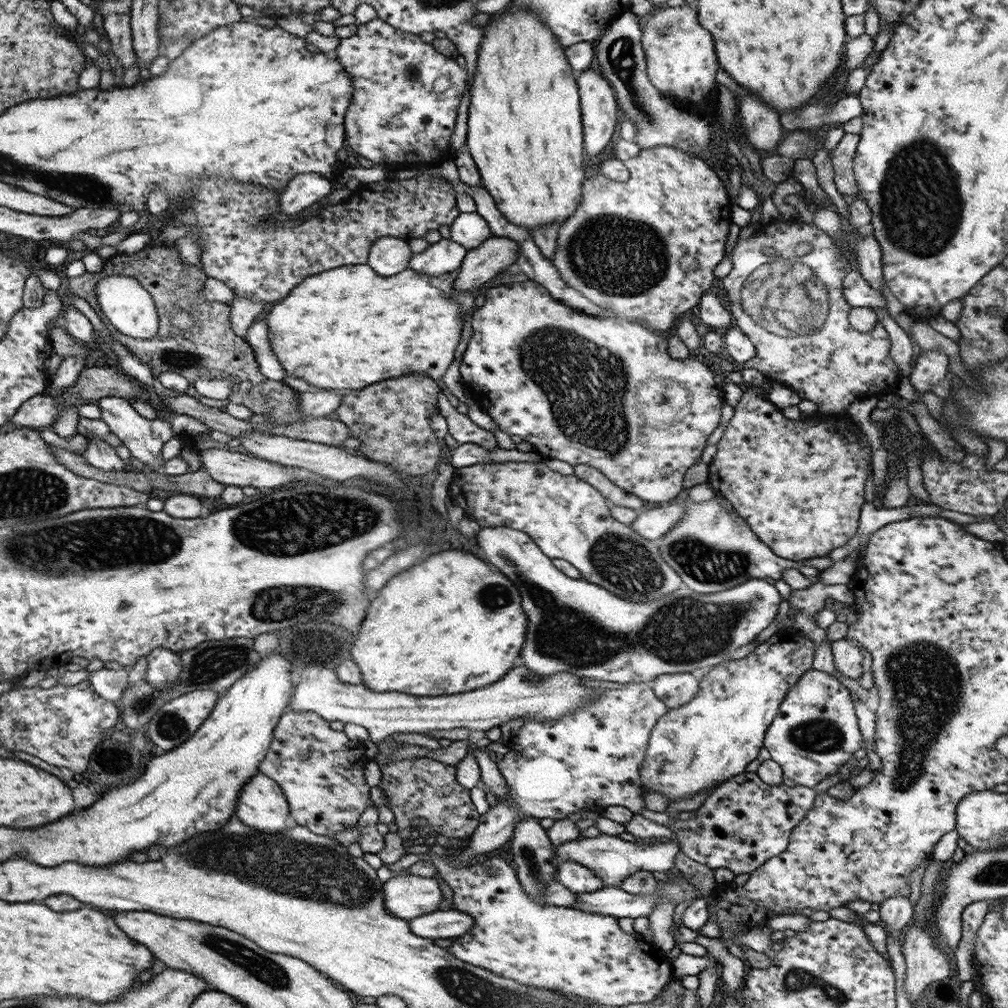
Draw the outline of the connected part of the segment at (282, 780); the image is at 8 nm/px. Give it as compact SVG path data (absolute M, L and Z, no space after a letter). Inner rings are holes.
M286 710L277 724L273 735L272 746L261 764L260 773L272 777L279 785L289 803L294 820L304 825L318 836L331 836L359 824L364 812L364 804L371 800L370 789L364 780L364 764L366 764L366 748L362 742L362 752L352 752L358 743L345 735L344 731L334 729L329 721L315 712Z

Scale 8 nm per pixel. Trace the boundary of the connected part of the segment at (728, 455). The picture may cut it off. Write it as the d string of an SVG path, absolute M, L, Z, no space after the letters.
M745 386L743 395L738 402L734 415L730 423L726 426L726 431L721 441L716 444L718 451L709 464L709 477L707 482L713 487L714 492L718 496L726 498L733 508L736 509L737 514L740 515L753 529L754 534L764 543L767 544L776 556L783 559L795 560L800 562L803 560L810 560L811 558L828 557L828 554L834 548L844 546L850 540L859 527L859 518L861 513L861 506L865 503L864 486L866 486L866 478L870 474L870 458L872 458L872 448L868 446L868 442L864 440L864 432L858 430L858 426L854 426L850 422L848 414L826 415L824 413L818 414L820 418L813 415L803 415L801 420L788 420L782 414L775 404L772 404L768 398L765 397L763 390L757 387Z

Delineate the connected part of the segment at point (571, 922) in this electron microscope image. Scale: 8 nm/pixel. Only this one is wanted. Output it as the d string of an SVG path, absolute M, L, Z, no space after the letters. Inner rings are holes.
M428 855L428 860L438 868L438 874L442 877L444 884L450 885L452 890L452 905L449 910L458 910L463 913L468 913L474 917L475 927L473 930L465 932L462 936L455 936L452 939L453 943L446 950L450 951L454 956L466 961L467 963L478 965L480 968L488 969L490 972L496 973L501 977L510 977L512 980L520 981L522 984L536 985L537 987L544 987L547 989L556 989L563 993L574 993L581 996L583 999L592 999L599 1005L606 1005L608 1007L623 1007L628 1004L644 1004L654 1001L666 986L674 979L673 970L671 967L670 959L666 956L664 951L660 951L652 941L646 941L639 935L630 934L623 931L619 924L619 918L614 916L604 916L603 914L594 914L593 912L584 912L583 910L574 909L572 907L558 907L552 905L543 905L536 903L525 894L521 886L520 880L517 877L517 869L514 865L504 861L501 857L492 856L488 857L486 864L470 864L469 866L453 866L451 856L448 855ZM487 868L495 868L497 871L493 875L489 875Z

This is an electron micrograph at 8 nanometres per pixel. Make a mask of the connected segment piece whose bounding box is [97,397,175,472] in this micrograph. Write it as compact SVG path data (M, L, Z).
M118 397L98 399L97 406L102 410L101 420L106 422L111 432L118 436L126 448L129 448L131 456L145 462L148 470L161 472L165 463L162 459L162 448L164 448L166 441L175 436L173 427L169 425L169 422L160 419L148 420L136 412L132 407L132 401Z

